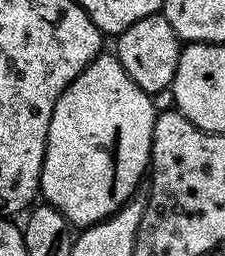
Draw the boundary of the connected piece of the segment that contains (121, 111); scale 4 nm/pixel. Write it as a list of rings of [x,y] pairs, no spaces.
[[[100,54],[57,98],[53,118],[49,122],[47,149],[39,175],[42,199],[56,208],[67,223],[80,229],[89,228],[109,219],[136,195],[135,187],[144,183],[151,163],[151,139],[157,115],[152,97],[121,66],[118,56]]]

